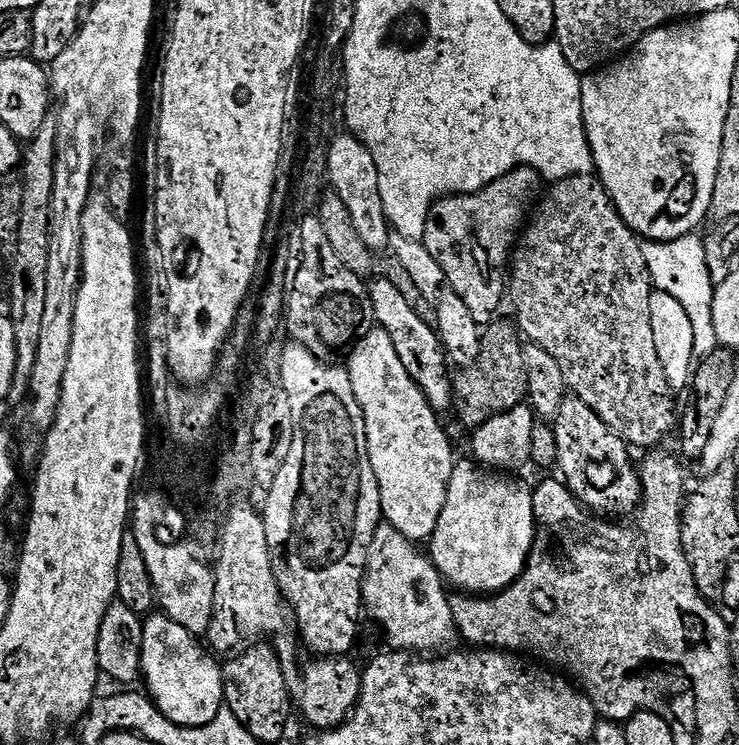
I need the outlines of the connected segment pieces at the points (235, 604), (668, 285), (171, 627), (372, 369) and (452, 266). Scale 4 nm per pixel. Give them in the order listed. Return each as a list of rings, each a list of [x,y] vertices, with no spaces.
[[[233,503],[222,520],[218,543],[220,557],[214,563],[213,618],[206,635],[207,643],[213,649],[228,652],[232,644],[240,644],[243,640],[256,642],[263,638],[270,642],[285,672],[291,703],[297,709],[300,707],[301,714],[313,724],[313,729],[338,728],[356,709],[364,681],[361,665],[348,660],[352,658],[347,655],[312,658],[309,664],[300,665],[302,641],[296,627],[296,615],[284,599],[272,569],[264,517],[257,509],[255,512],[250,505],[242,503]]]
[[[696,234],[680,236],[678,239],[665,241],[645,241],[643,257],[651,272],[653,285],[657,291],[662,291],[677,298],[686,306],[686,312],[694,325],[694,356],[696,360],[708,357],[719,347],[714,327],[713,294],[715,281],[706,264],[703,239]]]
[[[162,612],[151,613],[144,620],[143,632],[142,678],[148,686],[147,693],[157,709],[166,719],[182,727],[203,727],[214,721],[225,703],[224,676],[221,665],[216,664],[208,654],[209,649],[197,638],[197,635],[192,634]]]
[[[373,330],[351,349],[350,355],[352,357],[346,361],[346,367],[354,386],[354,398],[358,398],[358,406],[362,406],[362,414],[366,418],[370,466],[374,466],[374,478],[378,478],[383,519],[394,525],[407,540],[431,541],[438,526],[438,514],[442,514],[442,506],[446,506],[446,490],[454,463],[452,444],[440,425],[441,417],[428,405],[414,378],[406,374],[406,366],[402,366],[402,358],[398,358],[398,350],[394,350],[390,334]]]
[[[521,166],[477,192],[441,196],[428,211],[423,243],[445,272],[447,287],[470,306],[470,314],[482,326],[493,323],[500,303],[505,303],[510,257],[525,227],[526,213],[541,195],[540,184],[542,177],[535,168]]]

